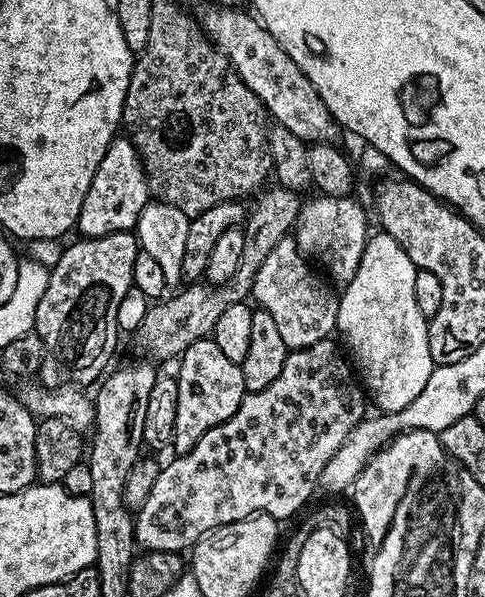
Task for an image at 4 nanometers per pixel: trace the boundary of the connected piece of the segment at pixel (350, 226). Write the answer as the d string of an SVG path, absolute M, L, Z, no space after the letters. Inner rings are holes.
M320 195L317 198L307 204L305 202L299 208L294 226L294 240L306 258L316 259L339 283L345 283L355 275L360 257L363 256L370 231L366 225L366 215L352 197L332 198Z

